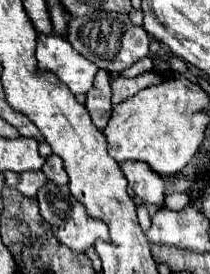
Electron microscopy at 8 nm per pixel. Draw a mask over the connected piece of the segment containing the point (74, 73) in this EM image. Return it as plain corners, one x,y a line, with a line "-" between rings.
37,35
37,71
53,73
73,95
87,93
93,85
97,65
73,51
69,41
59,35

